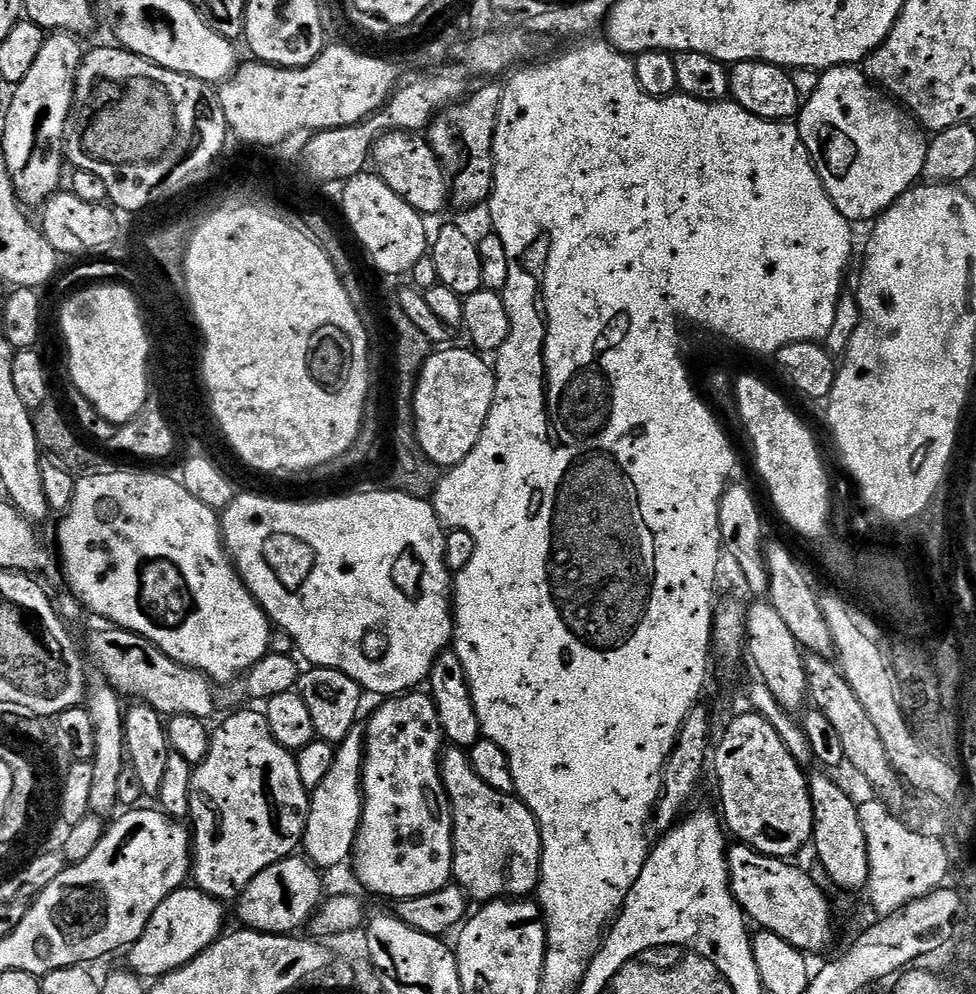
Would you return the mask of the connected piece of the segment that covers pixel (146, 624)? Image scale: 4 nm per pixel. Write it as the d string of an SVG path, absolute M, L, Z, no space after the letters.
M105 470L98 474L81 476L76 482L76 493L72 496L72 506L67 509L64 521L60 524L60 556L68 567L68 576L72 579L75 599L85 609L88 608L96 616L109 620L109 625L122 628L125 632L133 632L158 646L174 662L199 672L205 672L217 685L223 686L231 680L239 681L263 656L269 655L272 646L274 625L265 614L264 608L252 597L252 591L244 584L244 579L236 571L231 556L224 546L224 537L220 527L220 516L210 506L194 498L186 490L181 481L174 475L163 476L160 472L112 472Z

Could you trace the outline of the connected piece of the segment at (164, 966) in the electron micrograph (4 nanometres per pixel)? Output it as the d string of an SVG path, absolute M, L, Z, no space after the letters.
M195 886L178 889L166 898L166 902L162 902L162 906L158 906L158 910L154 910L142 938L138 938L127 953L127 967L141 978L159 978L186 966L186 962L220 939L224 908L221 901L213 900Z

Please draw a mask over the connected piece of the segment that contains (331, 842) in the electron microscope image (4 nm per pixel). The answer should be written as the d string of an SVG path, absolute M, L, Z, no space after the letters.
M357 726L335 745L336 757L318 787L311 789L308 821L302 841L302 852L317 868L336 868L353 855L360 836L360 821L364 818L364 745L366 732Z

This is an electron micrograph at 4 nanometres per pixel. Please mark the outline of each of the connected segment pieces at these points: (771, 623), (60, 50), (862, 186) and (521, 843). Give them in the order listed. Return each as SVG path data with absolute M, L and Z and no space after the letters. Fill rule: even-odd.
M752 602L748 604L746 615L748 618L748 638L746 641L746 652L750 657L751 663L761 672L761 678L769 686L774 698L778 700L785 711L796 714L805 707L806 697L808 695L808 683L806 682L806 670L804 669L805 653L802 651L799 642L790 634L790 626L786 626L786 621L778 614L770 602Z
M51 33L45 37L37 61L26 78L13 89L8 117L4 120L2 154L21 205L43 206L61 191L60 179L66 169L64 137L76 92L76 71L84 57L80 44L81 41L72 33Z
M859 67L825 68L819 75L817 89L803 101L798 113L800 137L836 209L849 222L875 221L880 213L923 177L928 149L925 137L920 137L921 129L891 99L881 95Z
M445 747L440 758L440 777L448 800L452 803L452 875L455 883L473 901L480 900L476 902L531 897L540 882L540 854L544 850L536 815L519 796L486 786L486 782L482 782L474 770L471 755L463 748Z

